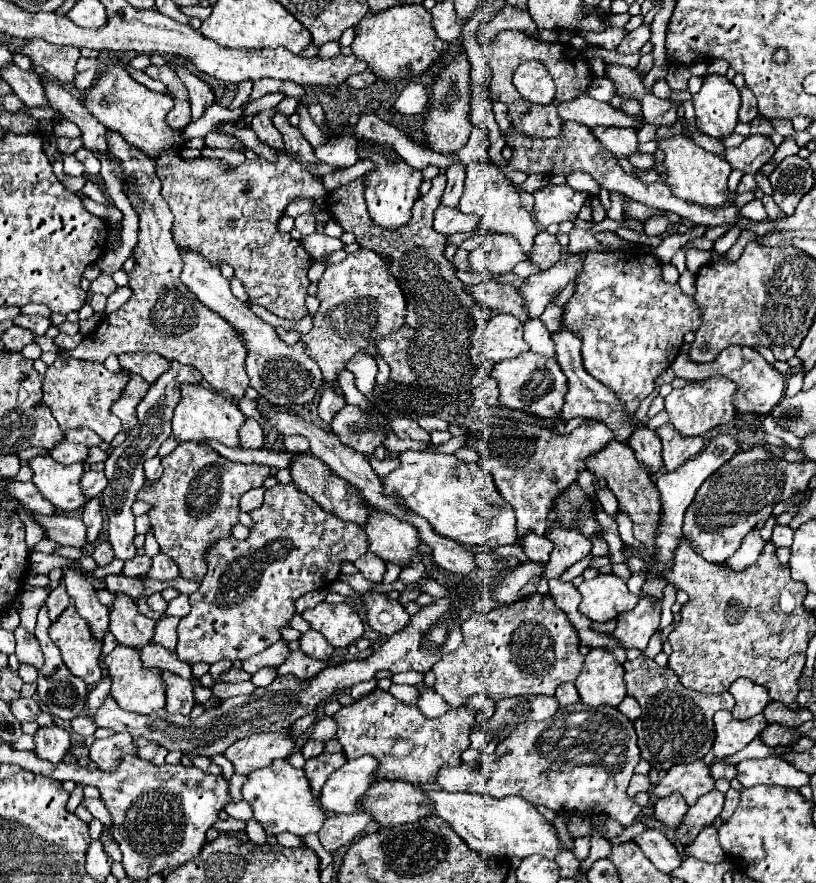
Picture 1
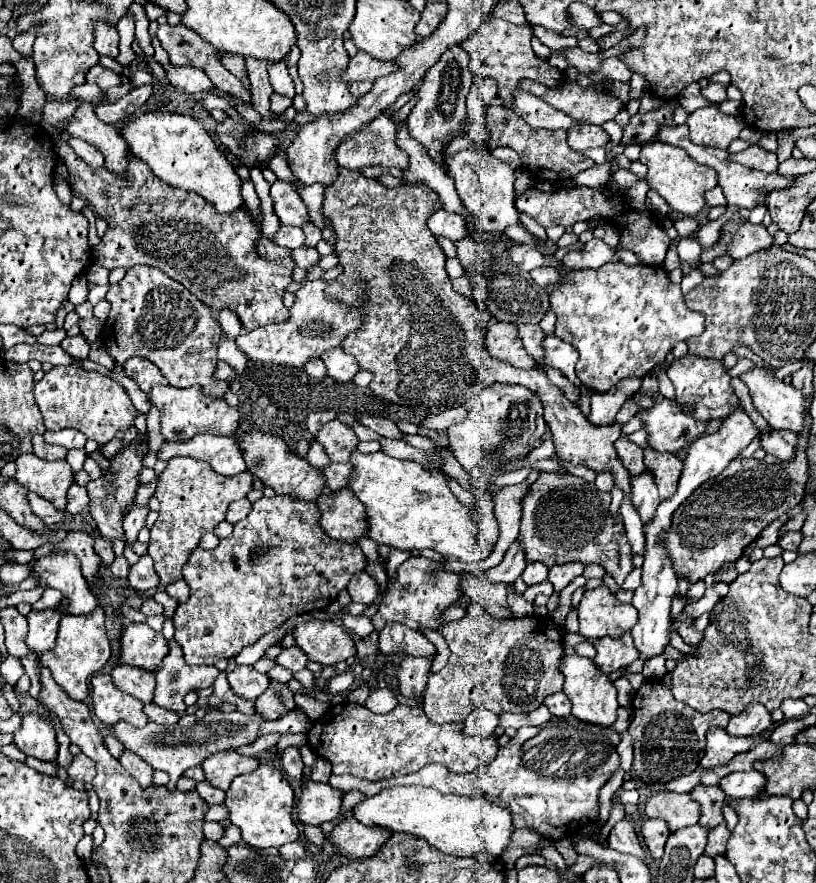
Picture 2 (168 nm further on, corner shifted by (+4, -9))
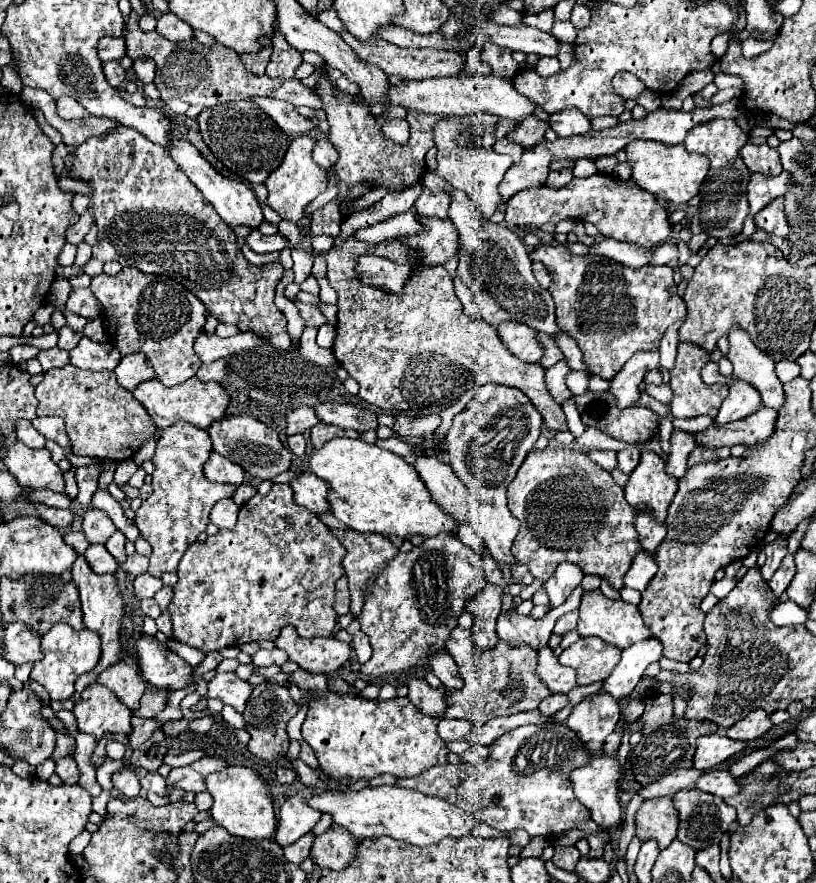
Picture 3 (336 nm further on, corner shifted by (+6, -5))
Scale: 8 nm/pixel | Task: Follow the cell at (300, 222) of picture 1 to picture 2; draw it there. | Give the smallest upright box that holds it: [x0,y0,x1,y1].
[272,226,304,248]

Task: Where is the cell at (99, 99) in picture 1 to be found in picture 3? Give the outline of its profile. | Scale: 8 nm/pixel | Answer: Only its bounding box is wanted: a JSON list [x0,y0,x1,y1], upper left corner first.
[166,138,264,228]

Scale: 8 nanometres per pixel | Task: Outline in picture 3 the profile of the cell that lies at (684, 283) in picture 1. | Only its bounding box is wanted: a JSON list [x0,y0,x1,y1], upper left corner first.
[684,120,750,238]

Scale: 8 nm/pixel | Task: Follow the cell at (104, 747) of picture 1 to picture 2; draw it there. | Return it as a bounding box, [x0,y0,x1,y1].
[66,754,96,782]

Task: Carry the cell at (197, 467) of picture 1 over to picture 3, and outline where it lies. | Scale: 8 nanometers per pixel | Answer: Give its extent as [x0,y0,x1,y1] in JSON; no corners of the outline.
[136,424,236,578]

